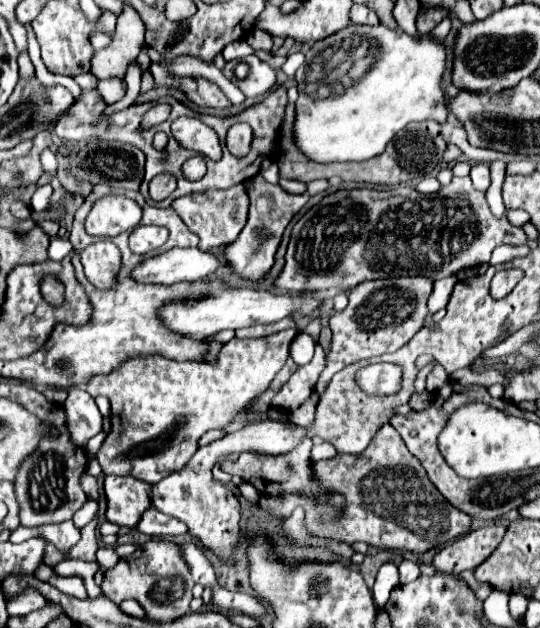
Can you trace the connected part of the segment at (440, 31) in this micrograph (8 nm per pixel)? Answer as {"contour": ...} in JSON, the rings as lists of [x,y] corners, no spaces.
{"contour":[[[447,16],[444,18],[440,24],[438,24],[431,32],[430,32],[430,37],[436,39],[436,40],[442,40],[444,39],[447,34],[449,33],[451,29],[451,18],[450,16]]]}

